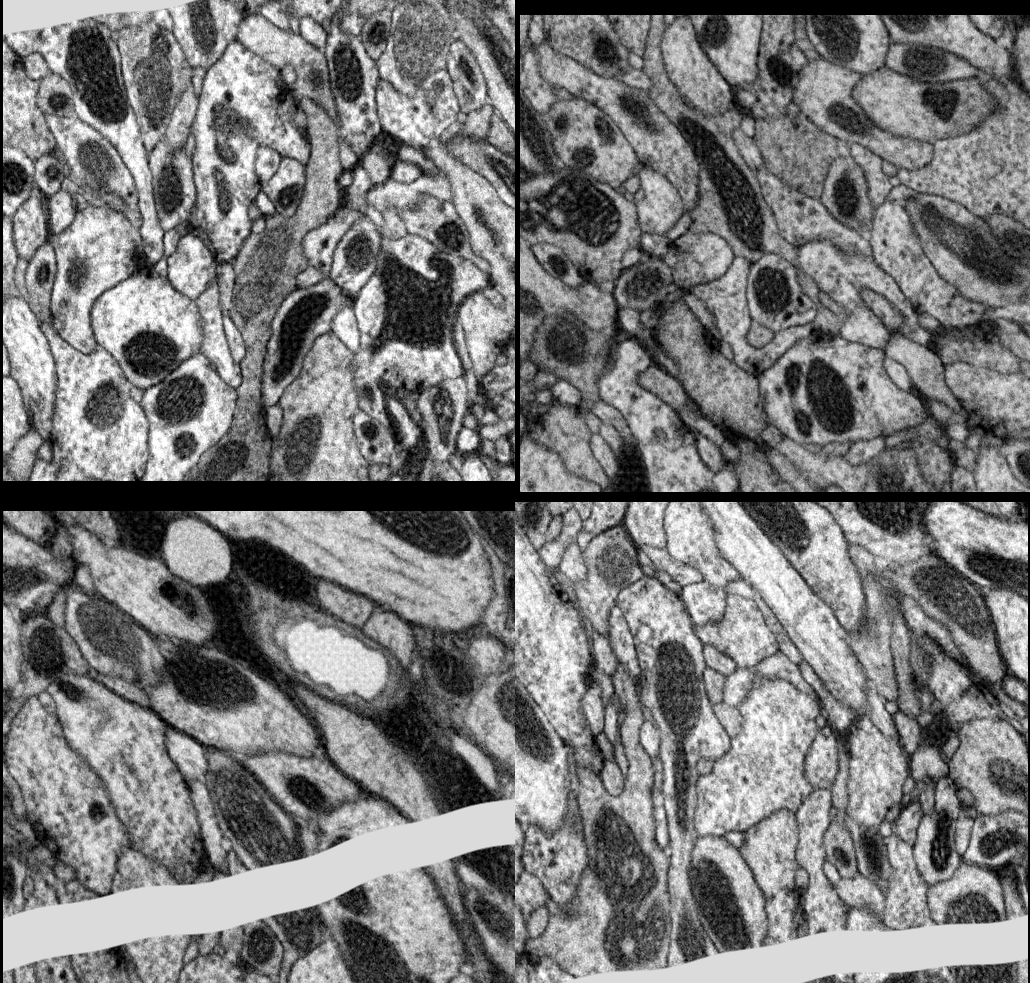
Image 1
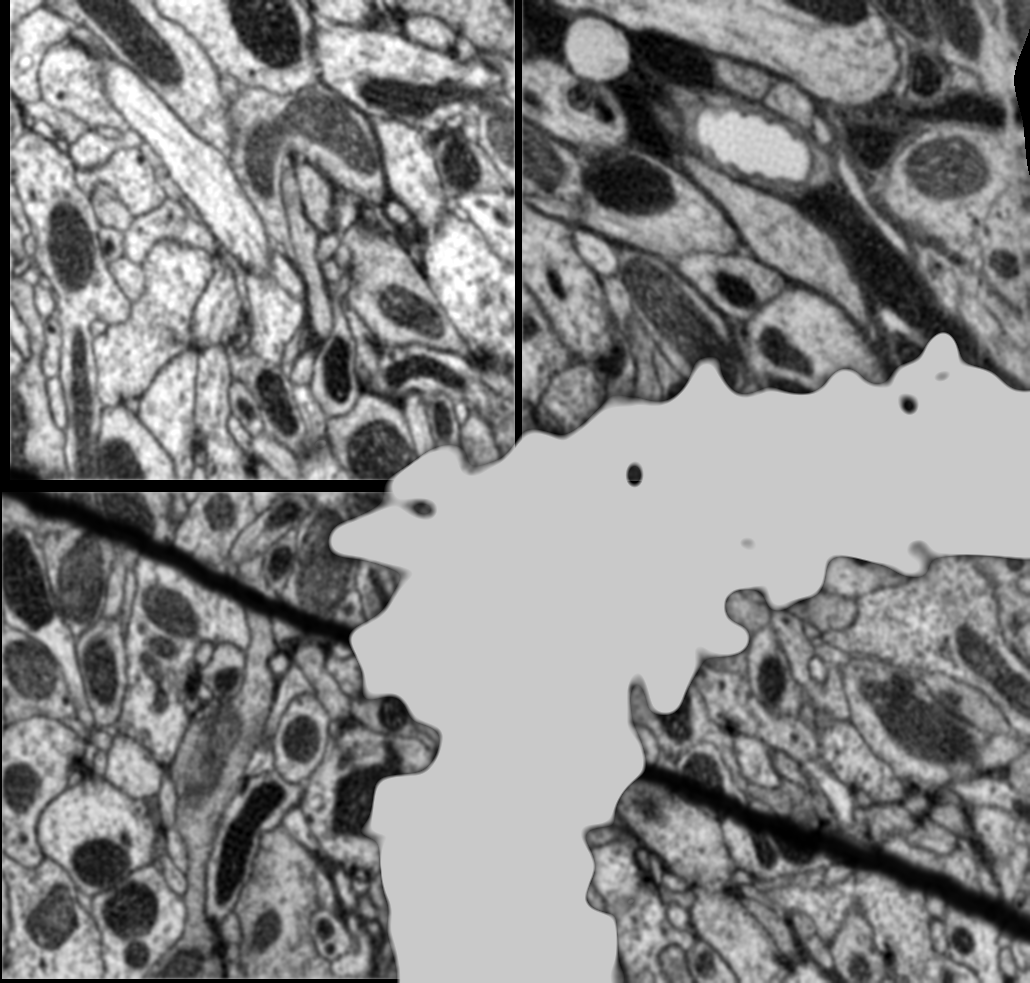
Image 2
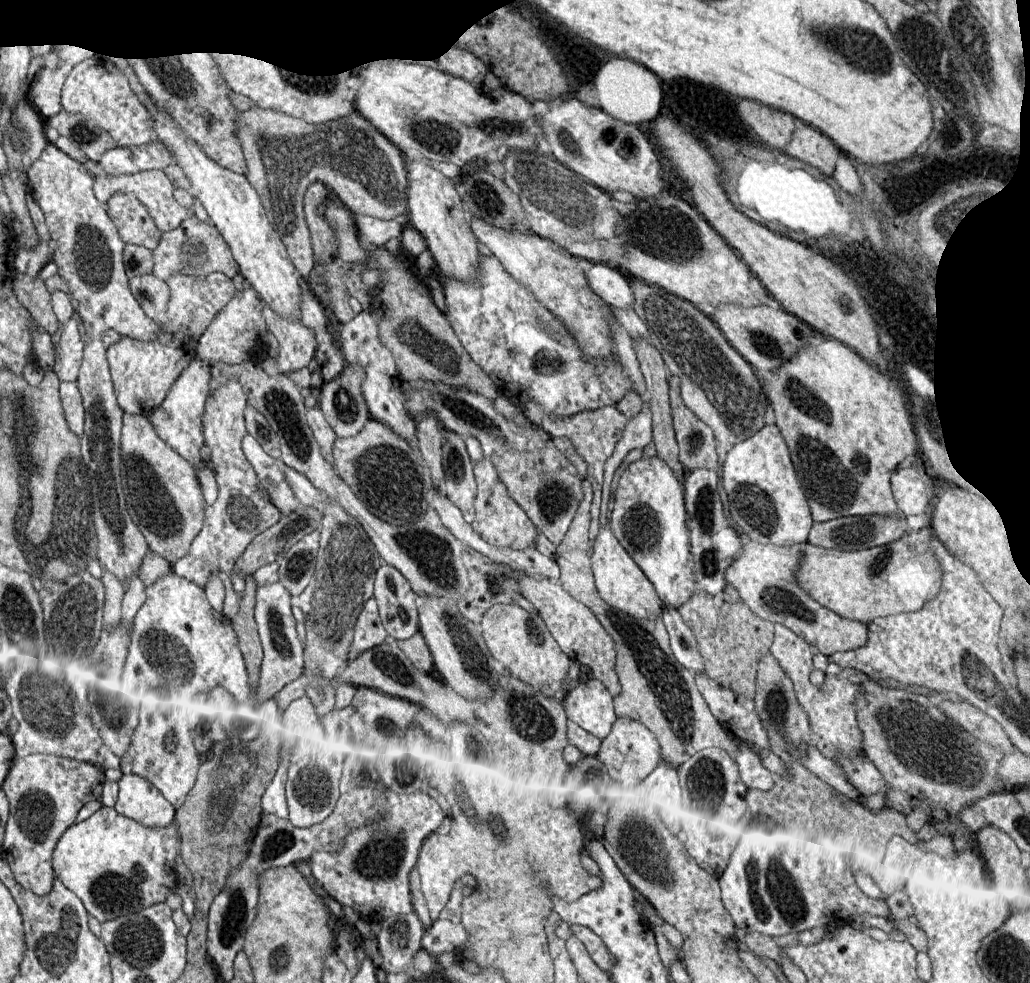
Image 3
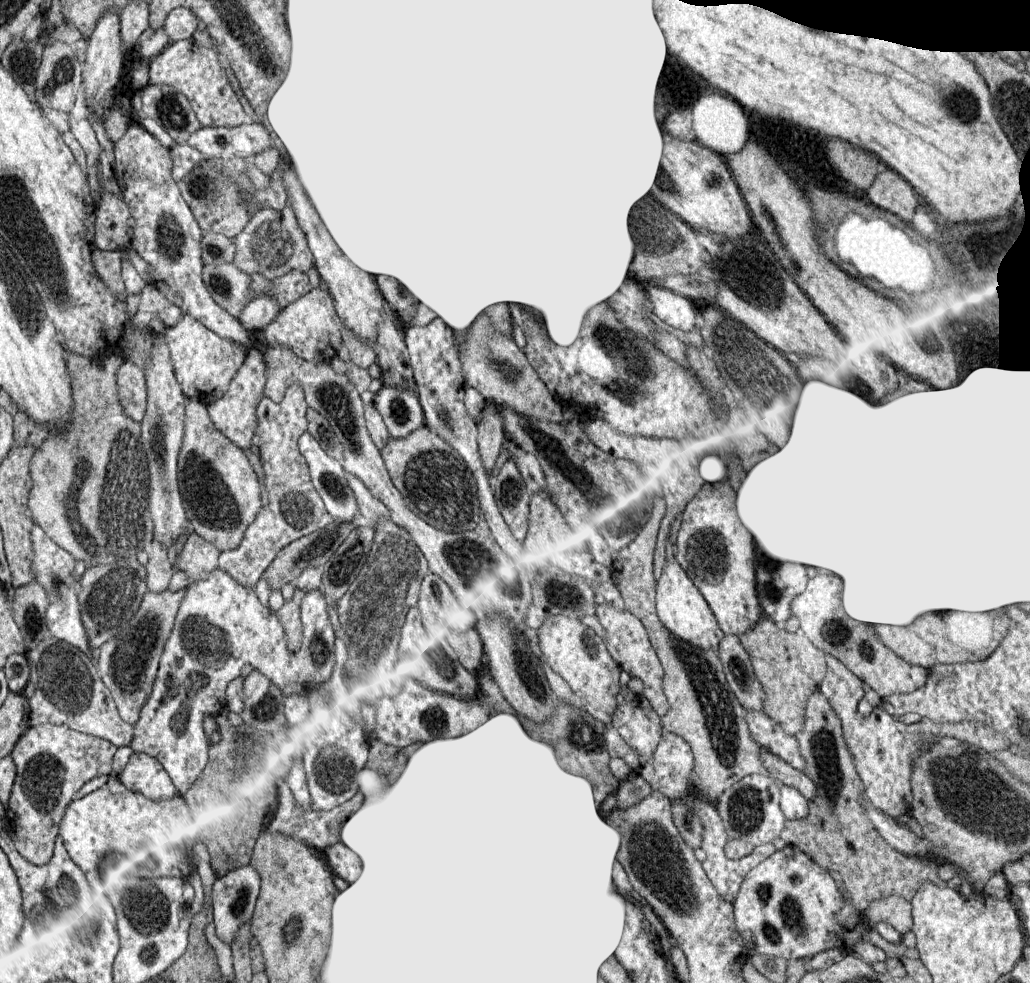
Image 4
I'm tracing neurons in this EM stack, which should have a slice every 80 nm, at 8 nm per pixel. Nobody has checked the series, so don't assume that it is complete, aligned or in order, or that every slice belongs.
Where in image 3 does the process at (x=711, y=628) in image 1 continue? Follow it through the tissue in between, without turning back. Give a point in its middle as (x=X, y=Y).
(x=153, y=188)

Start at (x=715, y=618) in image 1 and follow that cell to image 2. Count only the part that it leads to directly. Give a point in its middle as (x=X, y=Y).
(x=93, y=149)

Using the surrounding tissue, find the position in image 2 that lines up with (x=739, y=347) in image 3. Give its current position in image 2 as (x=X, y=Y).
(x=722, y=303)

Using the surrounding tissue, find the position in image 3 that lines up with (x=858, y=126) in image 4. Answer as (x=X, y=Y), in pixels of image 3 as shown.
(x=770, y=81)

